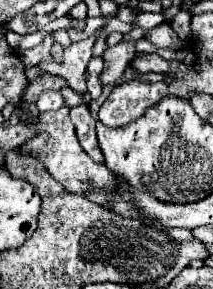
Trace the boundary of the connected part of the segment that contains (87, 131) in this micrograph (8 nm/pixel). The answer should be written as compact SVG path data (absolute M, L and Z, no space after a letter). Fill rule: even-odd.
M76 105L70 109L70 119L76 127L76 137L82 145L82 149L92 157L92 161L96 163L102 163L104 161L104 155L98 147L98 139L96 139L96 127L94 127L94 119L88 111L88 105Z

